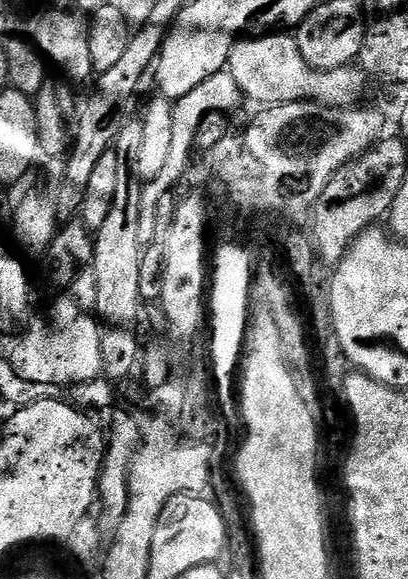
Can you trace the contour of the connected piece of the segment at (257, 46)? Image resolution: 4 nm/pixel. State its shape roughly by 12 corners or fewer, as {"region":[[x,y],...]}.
{"region":[[288,34],[237,43],[227,71],[260,106],[361,103],[356,66],[317,72]]}

